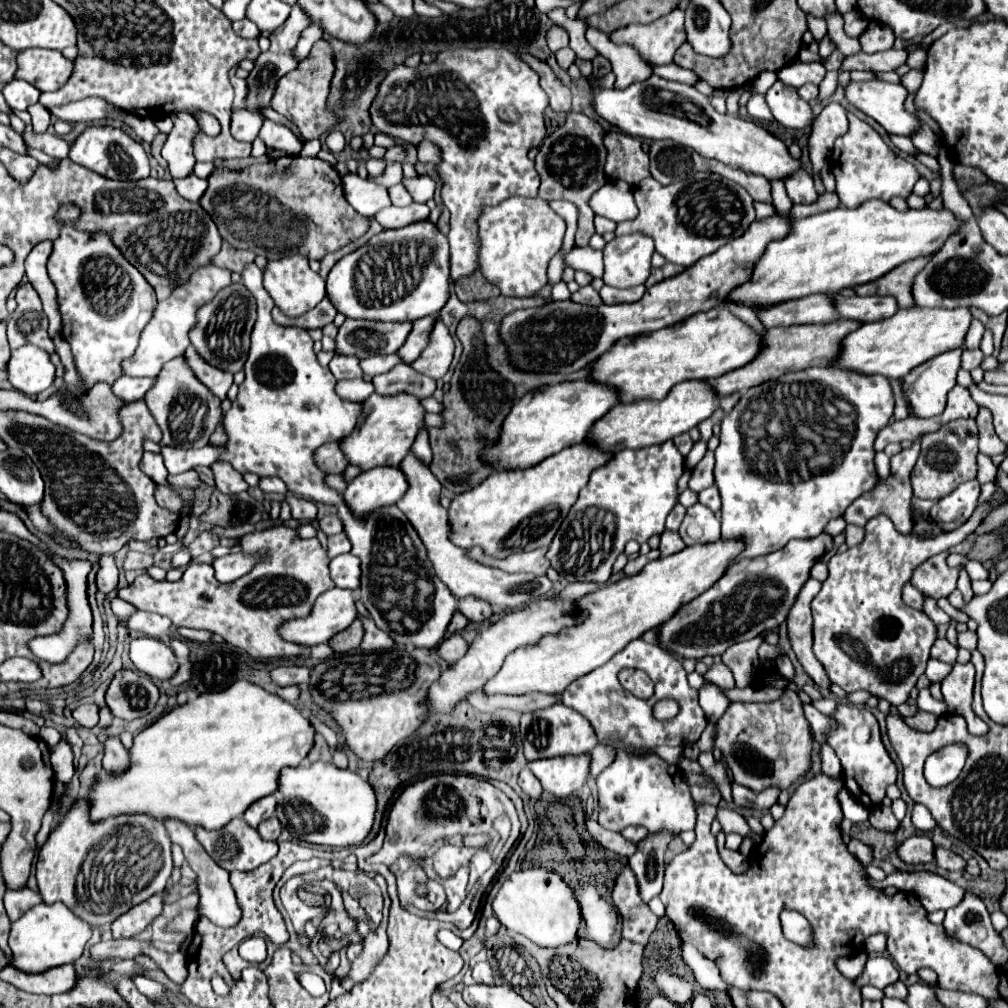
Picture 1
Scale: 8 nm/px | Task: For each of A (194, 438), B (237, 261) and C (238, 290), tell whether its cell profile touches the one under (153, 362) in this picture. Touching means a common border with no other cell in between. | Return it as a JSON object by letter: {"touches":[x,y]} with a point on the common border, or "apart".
{"A":{"touches":[166,363]},"B":{"touches":[223,267]},"C":{"touches":[198,310]}}

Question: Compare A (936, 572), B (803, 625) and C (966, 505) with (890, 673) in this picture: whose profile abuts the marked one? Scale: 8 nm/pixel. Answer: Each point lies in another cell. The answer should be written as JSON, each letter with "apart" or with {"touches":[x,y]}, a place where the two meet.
{"A":{"touches":[923,562]},"B":{"touches":[812,637]},"C":{"touches":[961,524]}}

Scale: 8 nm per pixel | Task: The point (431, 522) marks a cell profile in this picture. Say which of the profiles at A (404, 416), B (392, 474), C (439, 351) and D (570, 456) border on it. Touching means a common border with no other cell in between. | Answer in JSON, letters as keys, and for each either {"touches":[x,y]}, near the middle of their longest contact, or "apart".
{"A":{"touches":[403,457]},"B":{"touches":[407,484]},"C":"apart","D":{"touches":[450,532]}}

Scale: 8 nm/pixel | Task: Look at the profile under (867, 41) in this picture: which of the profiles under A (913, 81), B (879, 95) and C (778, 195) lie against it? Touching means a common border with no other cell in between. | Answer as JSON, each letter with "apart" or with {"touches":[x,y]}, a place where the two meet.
{"A":"apart","B":"apart","C":"apart"}

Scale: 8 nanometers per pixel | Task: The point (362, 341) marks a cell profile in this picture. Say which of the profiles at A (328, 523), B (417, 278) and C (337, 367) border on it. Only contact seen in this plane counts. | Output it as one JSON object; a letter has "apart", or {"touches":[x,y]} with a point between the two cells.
{"A":"apart","B":{"touches":[378,320]},"C":{"touches":[351,355]}}

